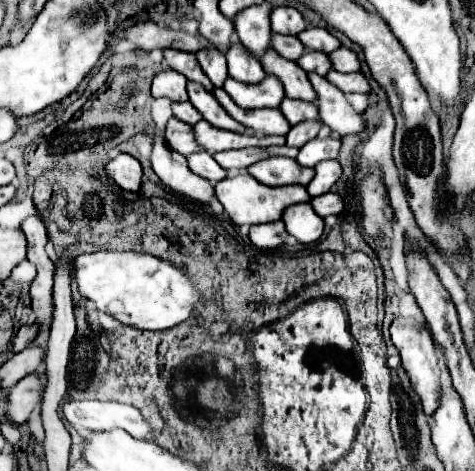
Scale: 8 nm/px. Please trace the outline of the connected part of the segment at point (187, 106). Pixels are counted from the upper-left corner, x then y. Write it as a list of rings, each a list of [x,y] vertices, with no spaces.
[[[184,101],[184,103],[172,103],[172,111],[174,111],[174,117],[188,123],[188,125],[194,125],[202,119],[202,115],[192,107],[190,101]]]

